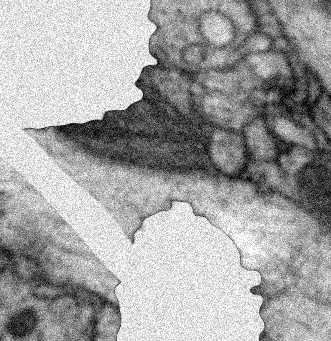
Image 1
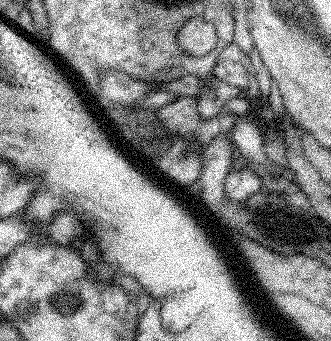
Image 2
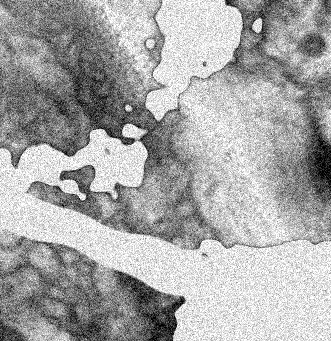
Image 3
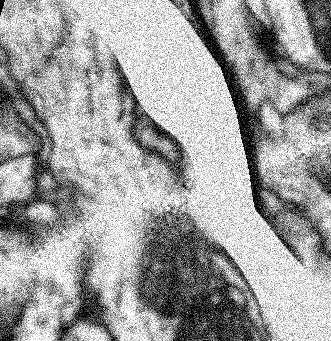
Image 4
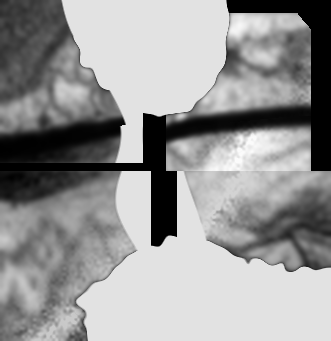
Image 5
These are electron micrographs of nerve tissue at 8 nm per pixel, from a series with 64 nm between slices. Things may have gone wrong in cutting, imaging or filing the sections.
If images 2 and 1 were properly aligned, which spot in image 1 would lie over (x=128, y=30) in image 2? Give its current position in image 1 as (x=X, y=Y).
(x=162, y=9)

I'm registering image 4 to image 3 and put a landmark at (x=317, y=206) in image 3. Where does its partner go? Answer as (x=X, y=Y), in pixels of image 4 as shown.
(x=51, y=116)

